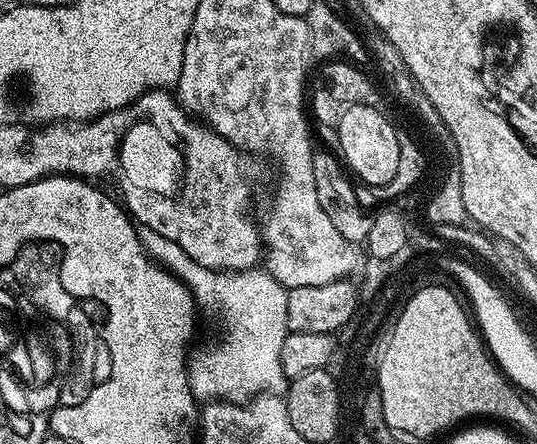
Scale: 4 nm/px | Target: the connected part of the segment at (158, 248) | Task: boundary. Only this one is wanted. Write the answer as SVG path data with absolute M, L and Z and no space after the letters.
M140 227L138 234L147 255L160 268L167 269L183 282L202 311L204 308L215 316L223 316L223 321L219 324L220 344L216 348L203 348L200 352L192 351L187 361L187 381L196 401L225 400L228 404L246 404L248 400L264 394L286 393L289 381L281 370L281 342L285 342L288 334L285 314L287 289L278 284L262 267L245 268L242 272L232 273L218 268L206 268L193 262L193 258L189 258L189 254L185 254L185 250L177 246L177 242L169 242L169 238L157 234L157 230Z

